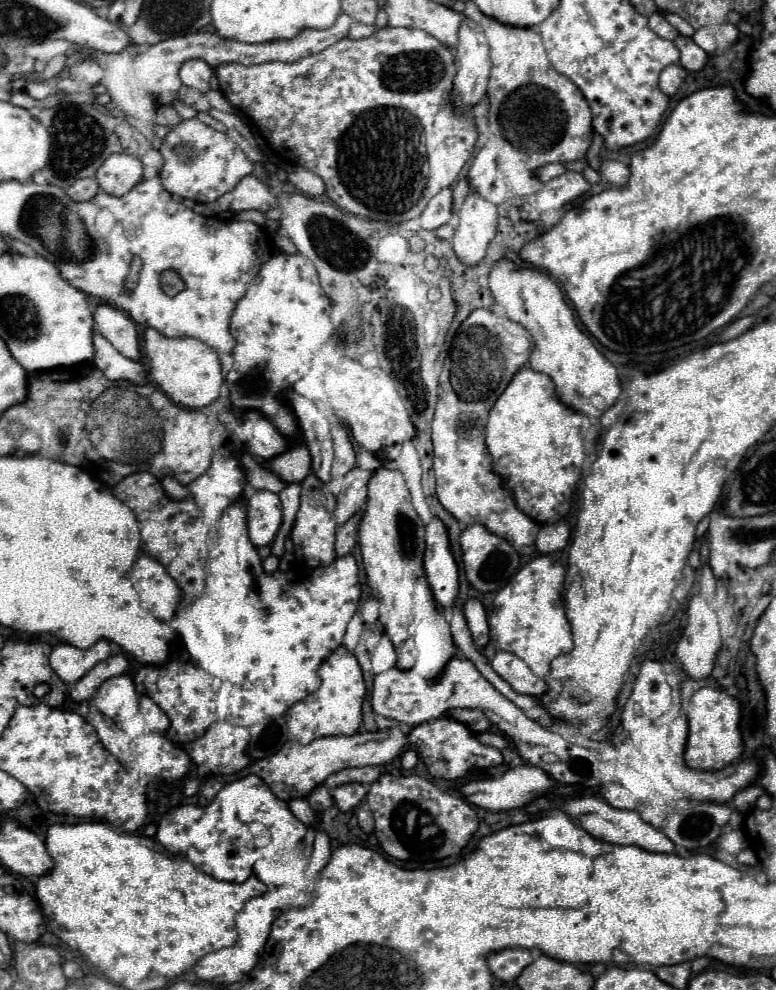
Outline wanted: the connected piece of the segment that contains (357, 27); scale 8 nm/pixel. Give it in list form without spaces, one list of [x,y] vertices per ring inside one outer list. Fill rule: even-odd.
[[[354,23],[354,25],[350,27],[350,33],[348,33],[348,37],[352,37],[352,39],[362,39],[362,37],[370,37],[370,35],[374,35],[376,31],[378,31],[378,27],[376,27],[376,25]]]

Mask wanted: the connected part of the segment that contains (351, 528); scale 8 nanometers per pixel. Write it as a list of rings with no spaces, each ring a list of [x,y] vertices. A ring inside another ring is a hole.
[[[354,515],[352,519],[348,519],[342,527],[338,527],[336,531],[336,555],[348,555],[354,545],[356,545],[356,531],[358,531],[358,523],[360,523],[360,515]]]

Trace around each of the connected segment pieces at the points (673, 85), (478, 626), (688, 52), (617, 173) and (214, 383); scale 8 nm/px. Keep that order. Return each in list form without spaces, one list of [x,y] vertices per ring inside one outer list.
[[[668,65],[662,73],[660,73],[660,89],[666,95],[674,95],[680,87],[680,83],[686,79],[686,71],[680,65]]]
[[[468,599],[462,609],[464,609],[464,617],[468,621],[474,643],[478,647],[484,647],[488,643],[488,621],[486,621],[482,603],[478,599]]]
[[[678,37],[674,43],[680,49],[680,65],[686,71],[700,71],[706,65],[708,61],[706,51],[700,49],[690,37]]]
[[[604,161],[600,173],[614,187],[624,187],[628,183],[628,177],[630,177],[628,165],[624,165],[620,161]]]
[[[156,329],[144,331],[144,353],[150,361],[150,377],[156,385],[178,405],[190,409],[202,409],[210,405],[218,397],[218,389],[222,385],[222,367],[218,355],[212,347],[198,339],[182,337],[168,339],[160,335]]]

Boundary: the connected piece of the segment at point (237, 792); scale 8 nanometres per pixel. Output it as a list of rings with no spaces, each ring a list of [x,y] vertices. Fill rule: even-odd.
[[[246,775],[224,785],[210,805],[179,805],[168,811],[160,819],[156,839],[170,853],[192,861],[192,865],[196,865],[196,869],[200,869],[202,873],[220,881],[244,883],[252,875],[252,865],[256,859],[270,853],[272,847],[274,853],[294,849],[304,839],[304,835],[306,825],[294,817],[294,813],[288,809],[288,803],[280,801],[258,775]],[[252,821],[266,825],[266,829],[270,831],[272,843],[268,845],[268,849],[254,845],[254,837],[248,827]]]

